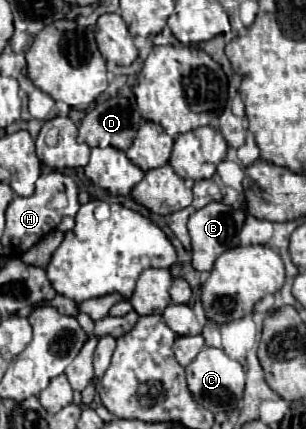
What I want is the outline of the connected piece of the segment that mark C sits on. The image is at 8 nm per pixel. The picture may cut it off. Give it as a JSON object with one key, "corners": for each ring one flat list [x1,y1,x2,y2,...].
{"corners":[[204,347,194,357,194,361,186,367,186,381,188,381,190,391,194,393,194,399,198,403,202,403,202,407,206,407,212,413,220,413,220,411,230,411,242,399,246,373,244,373,242,365,236,359,228,357,222,349]]}

